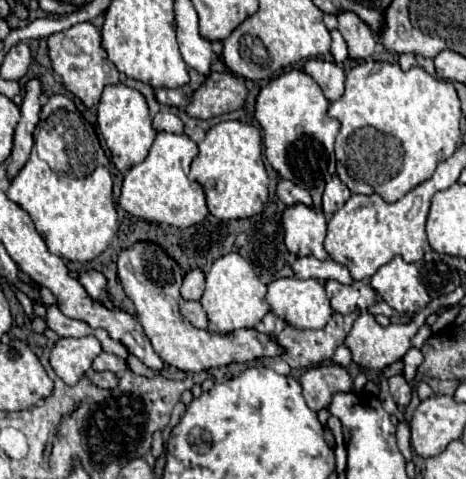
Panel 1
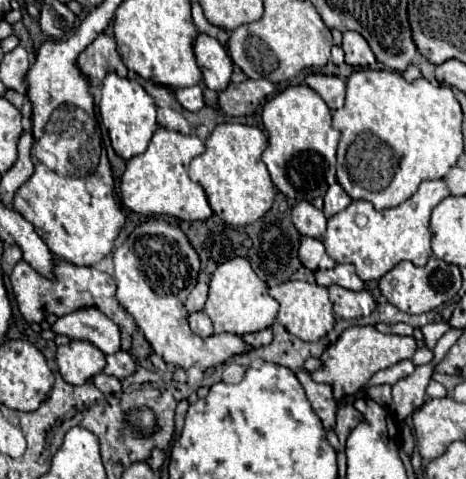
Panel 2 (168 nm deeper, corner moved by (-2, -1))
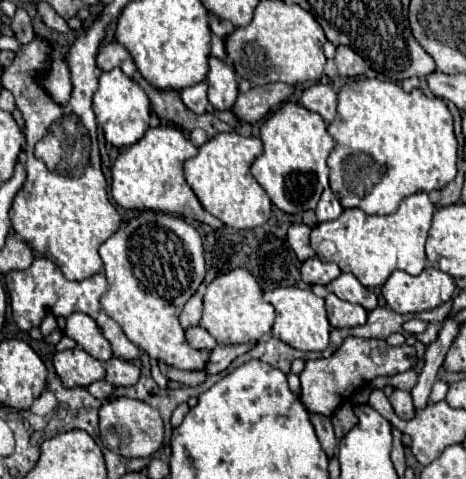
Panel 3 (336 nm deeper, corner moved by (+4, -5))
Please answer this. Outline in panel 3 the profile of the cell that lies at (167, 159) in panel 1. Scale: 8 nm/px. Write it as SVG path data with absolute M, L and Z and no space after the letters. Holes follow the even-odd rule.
M152 127L146 135L120 151L118 159L112 165L112 197L124 209L150 209L170 215L178 215L190 221L200 221L210 227L220 227L220 221L212 217L198 201L194 191L188 187L182 165L186 159L194 157L198 147L186 139L186 135L174 127Z

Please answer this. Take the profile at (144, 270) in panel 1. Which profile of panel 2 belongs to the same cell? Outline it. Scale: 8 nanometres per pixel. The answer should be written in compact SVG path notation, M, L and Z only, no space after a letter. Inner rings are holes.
M164 219L140 223L114 251L114 279L118 285L116 299L124 311L134 317L138 329L144 333L154 353L176 367L200 367L204 371L244 353L246 343L238 335L230 333L204 339L190 331L184 301L186 295L196 287L198 273L200 257L190 245L186 233L180 229L180 225L172 225Z

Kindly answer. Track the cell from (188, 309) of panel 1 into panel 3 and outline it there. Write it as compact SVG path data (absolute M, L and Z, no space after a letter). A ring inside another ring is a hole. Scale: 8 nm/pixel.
M188 327L186 329L186 339L188 339L188 343L194 347L194 349L208 349L208 351L212 351L218 343L216 343L216 339L206 331L206 329L202 329L202 327Z

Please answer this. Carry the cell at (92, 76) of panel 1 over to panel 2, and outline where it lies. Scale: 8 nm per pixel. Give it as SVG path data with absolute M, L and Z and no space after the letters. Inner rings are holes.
M104 33L98 35L96 41L86 47L86 51L78 59L78 65L86 77L98 81L102 81L108 71L116 71L120 77L128 75L128 69L116 51L114 37L108 37Z

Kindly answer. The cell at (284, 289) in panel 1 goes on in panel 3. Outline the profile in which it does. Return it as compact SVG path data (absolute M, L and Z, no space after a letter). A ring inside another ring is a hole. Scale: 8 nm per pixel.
M278 287L268 293L264 293L264 299L274 305L276 309L276 321L272 327L272 333L278 339L284 339L294 349L300 351L324 351L328 347L328 335L330 335L330 323L326 319L324 299L316 297L310 289L300 287Z

